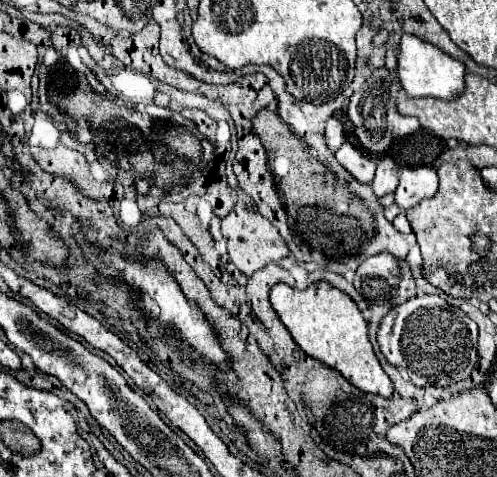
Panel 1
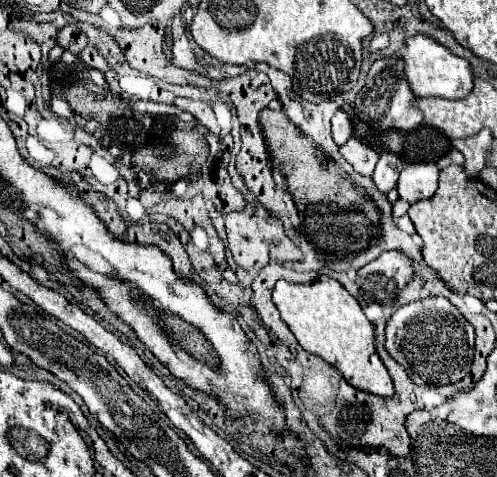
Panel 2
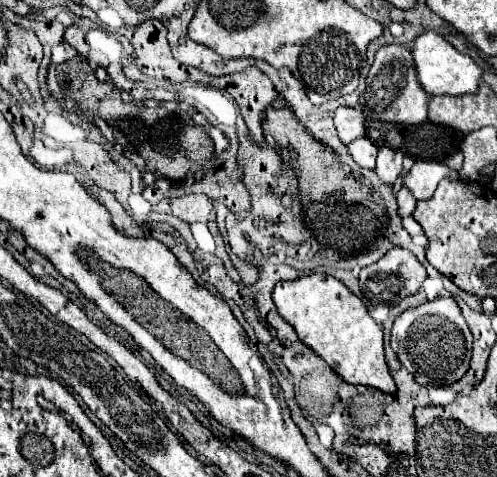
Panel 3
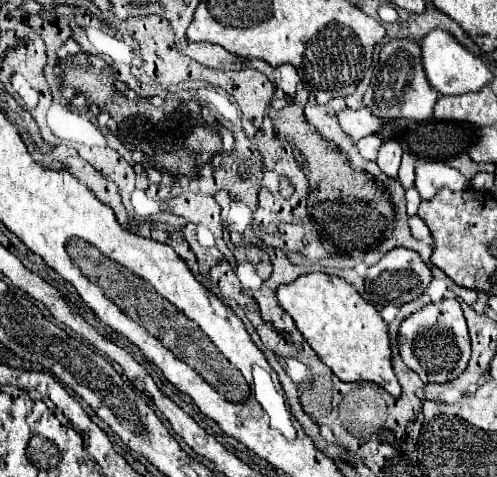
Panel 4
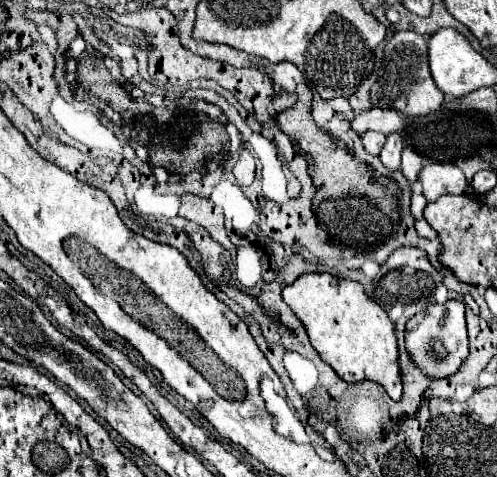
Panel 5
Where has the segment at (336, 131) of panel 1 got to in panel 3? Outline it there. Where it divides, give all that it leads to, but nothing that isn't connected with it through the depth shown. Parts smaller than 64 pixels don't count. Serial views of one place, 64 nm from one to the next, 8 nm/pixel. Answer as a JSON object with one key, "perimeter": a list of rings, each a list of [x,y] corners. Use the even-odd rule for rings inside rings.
{"perimeter":[[[340,106],[334,114],[334,126],[338,130],[338,138],[344,144],[350,144],[354,138],[364,136],[364,116],[360,108]]]}

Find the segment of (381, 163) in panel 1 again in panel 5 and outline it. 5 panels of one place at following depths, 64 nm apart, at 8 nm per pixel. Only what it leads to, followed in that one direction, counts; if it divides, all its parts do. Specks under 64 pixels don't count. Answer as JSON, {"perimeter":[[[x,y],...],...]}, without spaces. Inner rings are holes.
{"perimeter":[[[398,132],[388,134],[386,144],[384,144],[382,152],[380,152],[380,160],[382,160],[382,164],[384,164],[388,170],[398,170],[398,168],[400,168],[400,154],[402,154],[402,148],[404,148],[402,136],[400,136]]]}

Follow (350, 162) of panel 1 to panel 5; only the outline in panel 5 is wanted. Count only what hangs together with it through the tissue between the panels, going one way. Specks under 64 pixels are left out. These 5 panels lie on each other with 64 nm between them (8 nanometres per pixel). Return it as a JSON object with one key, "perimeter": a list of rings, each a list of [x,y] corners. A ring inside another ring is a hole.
{"perimeter":[[[366,132],[366,136],[362,138],[362,146],[364,146],[364,150],[368,154],[378,156],[380,154],[380,148],[384,146],[384,140],[386,140],[386,136],[380,134],[380,132]]]}

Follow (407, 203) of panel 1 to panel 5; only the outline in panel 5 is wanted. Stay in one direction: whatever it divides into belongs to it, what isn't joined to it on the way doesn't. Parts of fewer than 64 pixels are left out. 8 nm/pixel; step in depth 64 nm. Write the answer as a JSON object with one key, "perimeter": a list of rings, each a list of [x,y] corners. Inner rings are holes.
{"perimeter":[[[442,162],[426,164],[418,174],[418,182],[422,184],[422,194],[428,202],[436,200],[436,196],[442,196],[444,192],[462,194],[468,186],[468,180],[460,168]]]}

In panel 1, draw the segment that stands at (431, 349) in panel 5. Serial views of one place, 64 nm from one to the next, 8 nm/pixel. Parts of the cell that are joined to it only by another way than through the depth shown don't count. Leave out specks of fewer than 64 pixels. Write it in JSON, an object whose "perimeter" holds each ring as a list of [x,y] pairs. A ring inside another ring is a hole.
{"perimeter":[[[438,294],[414,296],[390,308],[380,320],[376,340],[390,364],[406,372],[414,386],[450,386],[466,380],[478,362],[478,326],[460,308],[450,306]]]}

